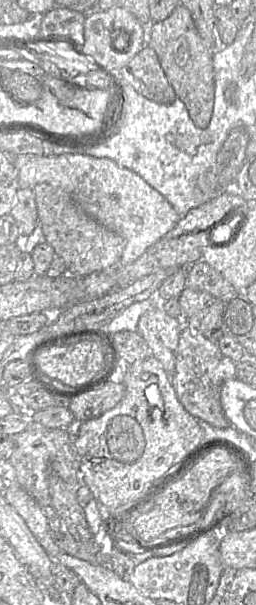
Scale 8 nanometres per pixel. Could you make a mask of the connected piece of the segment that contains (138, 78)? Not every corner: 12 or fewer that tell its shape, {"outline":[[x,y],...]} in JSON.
{"outline":[[144,46],[114,73],[156,103],[177,98],[156,53]]}

